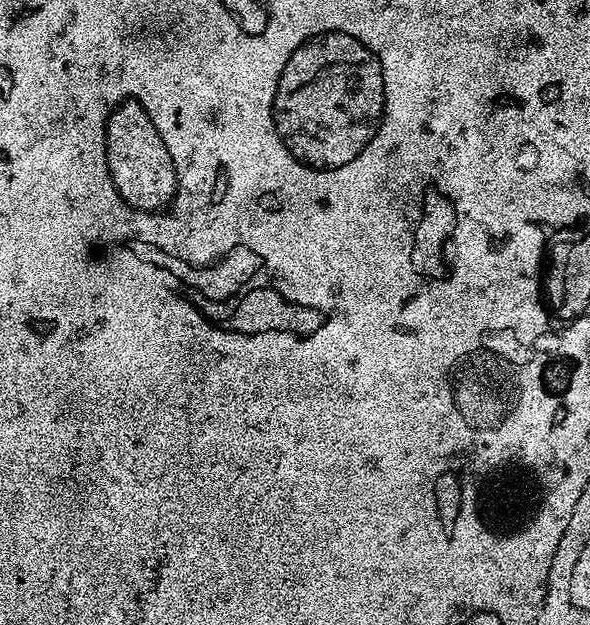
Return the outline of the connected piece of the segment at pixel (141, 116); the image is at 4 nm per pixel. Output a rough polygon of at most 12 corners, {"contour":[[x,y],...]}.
{"contour":[[129,99],[104,125],[114,187],[133,209],[176,193],[162,135]]}

